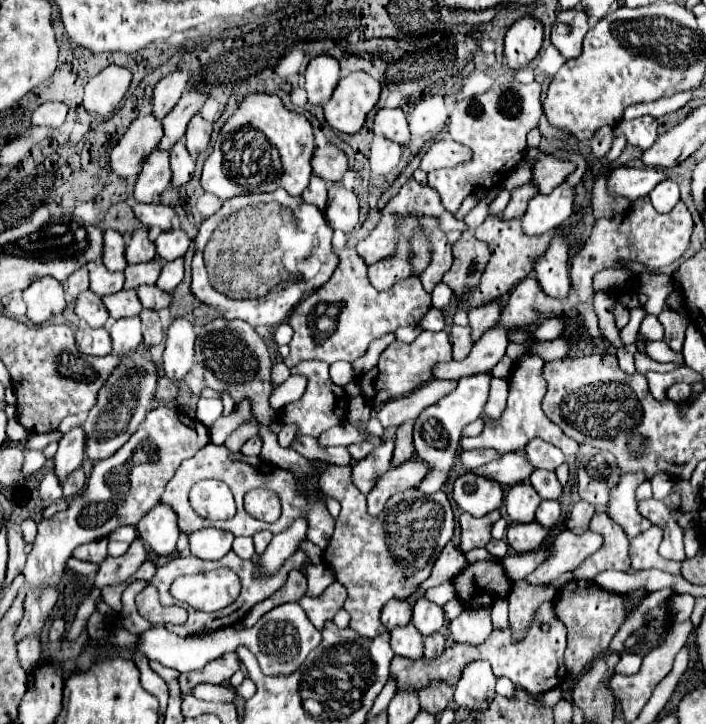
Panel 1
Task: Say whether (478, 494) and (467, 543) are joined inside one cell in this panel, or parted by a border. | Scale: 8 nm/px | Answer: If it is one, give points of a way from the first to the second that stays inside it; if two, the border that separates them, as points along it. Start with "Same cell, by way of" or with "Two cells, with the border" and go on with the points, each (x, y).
Two cells, with the border (463, 513), (468, 513), (469, 515), (480, 517), (488, 515), (490, 512), (496, 511), (497, 509), (502, 510)

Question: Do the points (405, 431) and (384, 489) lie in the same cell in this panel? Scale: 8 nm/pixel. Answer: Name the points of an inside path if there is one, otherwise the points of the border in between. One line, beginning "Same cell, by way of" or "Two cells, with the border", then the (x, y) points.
Two cells, with the border (392, 466), (399, 466), (400, 464), (406, 462), (406, 460), (410, 460), (410, 458), (412, 458), (413, 455), (415, 455)

